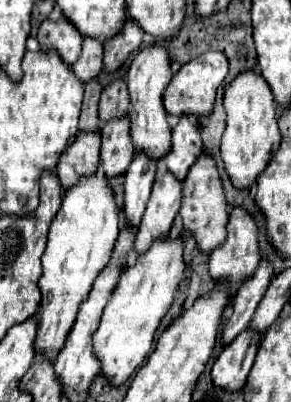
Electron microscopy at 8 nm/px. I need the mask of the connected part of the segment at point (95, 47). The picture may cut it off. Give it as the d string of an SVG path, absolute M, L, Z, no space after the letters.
M85 36L81 56L73 64L73 72L81 82L87 82L89 78L97 76L101 68L103 68L103 44L99 44L97 40L91 40L91 36Z

